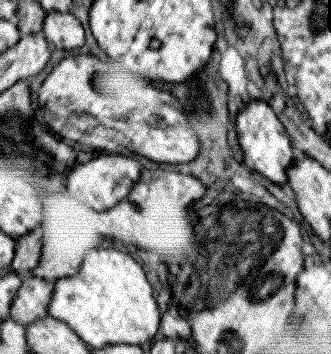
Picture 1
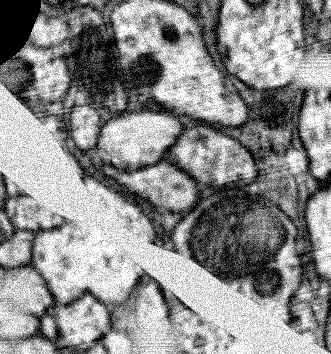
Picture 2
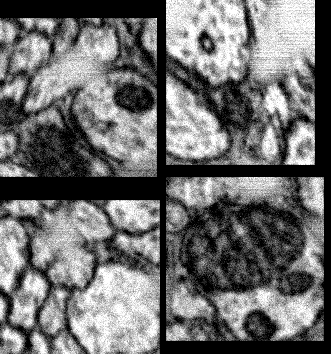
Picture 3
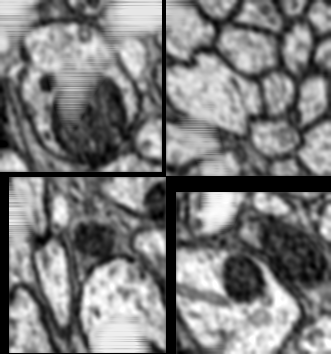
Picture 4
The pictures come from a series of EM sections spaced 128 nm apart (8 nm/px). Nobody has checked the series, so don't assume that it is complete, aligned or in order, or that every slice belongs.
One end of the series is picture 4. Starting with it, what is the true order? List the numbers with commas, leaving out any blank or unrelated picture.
4, 2, 3, 1

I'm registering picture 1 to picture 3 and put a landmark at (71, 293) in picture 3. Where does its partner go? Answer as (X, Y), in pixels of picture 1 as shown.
(53, 278)

